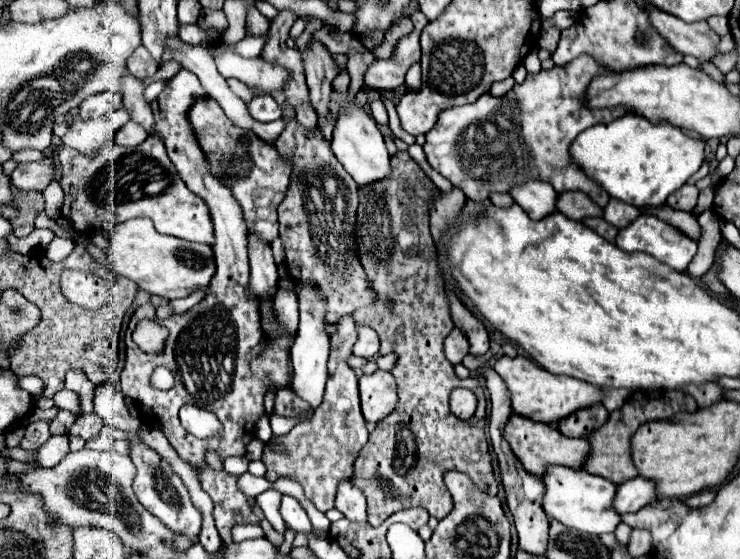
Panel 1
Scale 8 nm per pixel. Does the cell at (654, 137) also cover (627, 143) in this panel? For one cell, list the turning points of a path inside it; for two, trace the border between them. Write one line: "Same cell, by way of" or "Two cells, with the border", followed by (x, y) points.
Same cell, by way of (641, 141)

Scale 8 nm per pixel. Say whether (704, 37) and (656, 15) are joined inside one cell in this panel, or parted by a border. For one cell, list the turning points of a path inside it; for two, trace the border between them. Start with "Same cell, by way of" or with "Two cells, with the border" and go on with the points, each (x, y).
Same cell, by way of (680, 29)

